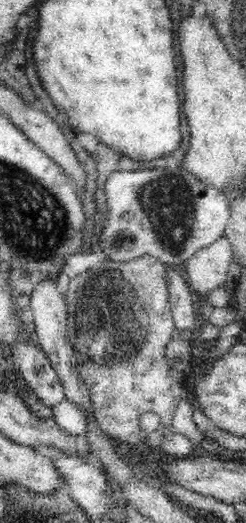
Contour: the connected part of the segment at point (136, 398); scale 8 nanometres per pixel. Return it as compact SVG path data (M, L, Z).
M142 255L125 263L104 259L72 278L73 285L67 291L69 341L77 353L77 371L87 386L94 418L111 439L128 447L139 447L147 440L148 434L139 425L141 415L153 411L159 415L159 425L169 429L178 403L186 396L186 388L167 374L170 366L166 362L166 345L172 340L176 326L167 280L163 274L164 266L150 255Z

